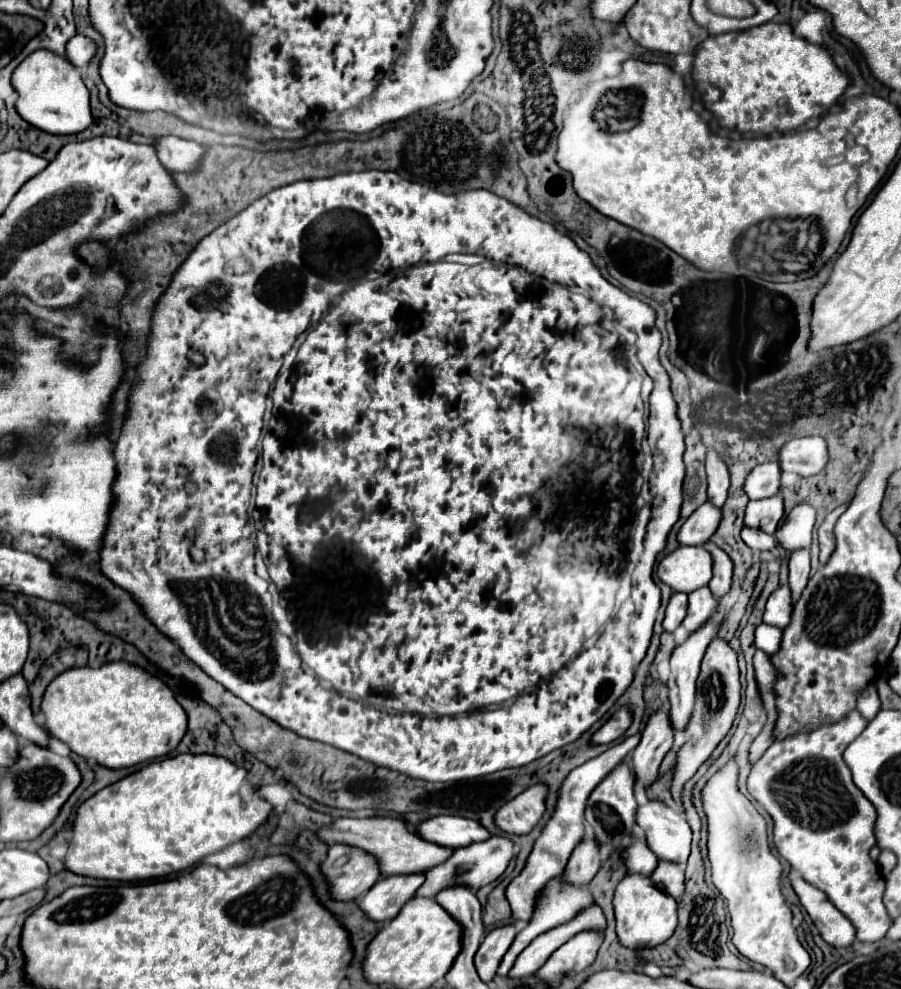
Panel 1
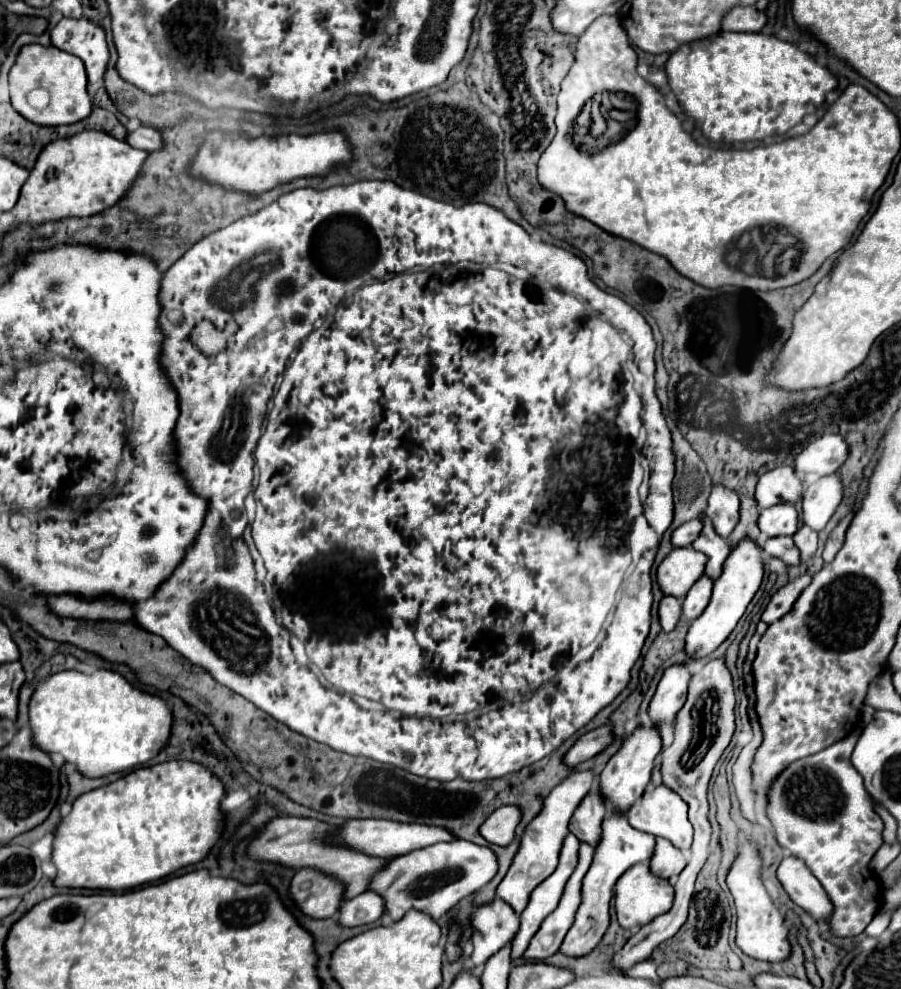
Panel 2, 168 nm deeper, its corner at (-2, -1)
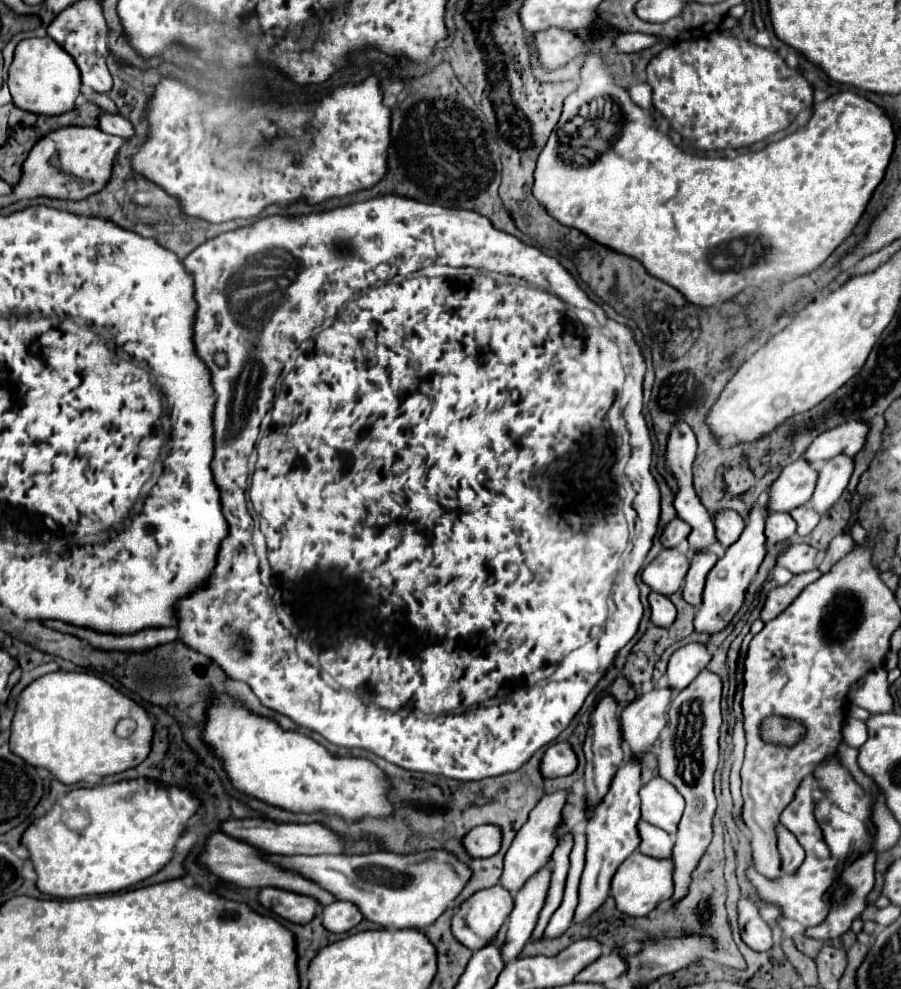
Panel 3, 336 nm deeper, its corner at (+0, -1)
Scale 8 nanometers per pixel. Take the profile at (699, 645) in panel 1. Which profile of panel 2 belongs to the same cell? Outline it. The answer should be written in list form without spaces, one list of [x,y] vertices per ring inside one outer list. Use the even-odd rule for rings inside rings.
[[[742,540],[730,552],[730,558],[724,562],[722,576],[714,582],[710,604],[706,606],[702,616],[698,616],[698,620],[690,624],[690,630],[686,636],[686,656],[694,660],[710,656],[730,636],[730,632],[736,628],[738,620],[742,618],[746,606],[750,604],[756,590],[760,588],[762,574],[764,570],[762,570],[762,560],[760,560],[760,548],[752,540]]]

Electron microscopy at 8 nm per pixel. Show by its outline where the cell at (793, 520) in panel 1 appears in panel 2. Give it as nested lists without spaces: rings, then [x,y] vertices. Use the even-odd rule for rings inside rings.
[[[838,474],[818,478],[806,486],[802,498],[802,522],[820,532],[842,500],[842,482]]]

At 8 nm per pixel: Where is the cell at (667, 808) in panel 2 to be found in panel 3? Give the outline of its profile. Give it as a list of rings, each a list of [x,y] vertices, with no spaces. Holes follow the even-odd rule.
[[[656,776],[640,788],[640,798],[642,818],[668,834],[676,834],[680,816],[684,812],[684,798],[680,792],[670,782]]]

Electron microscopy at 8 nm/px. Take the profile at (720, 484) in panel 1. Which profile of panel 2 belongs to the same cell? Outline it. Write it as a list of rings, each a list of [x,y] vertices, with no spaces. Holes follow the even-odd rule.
[[[720,484],[712,488],[712,494],[708,498],[708,508],[706,508],[706,518],[712,522],[714,530],[722,536],[728,538],[734,526],[738,524],[738,494],[730,492],[728,488],[722,488]]]

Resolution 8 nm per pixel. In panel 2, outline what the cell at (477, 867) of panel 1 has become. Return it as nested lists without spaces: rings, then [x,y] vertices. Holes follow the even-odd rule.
[[[468,840],[438,842],[422,850],[398,856],[374,878],[370,890],[376,890],[386,900],[388,918],[400,920],[408,910],[420,910],[434,920],[450,912],[462,898],[482,890],[498,872],[498,856],[492,848],[470,844]]]

